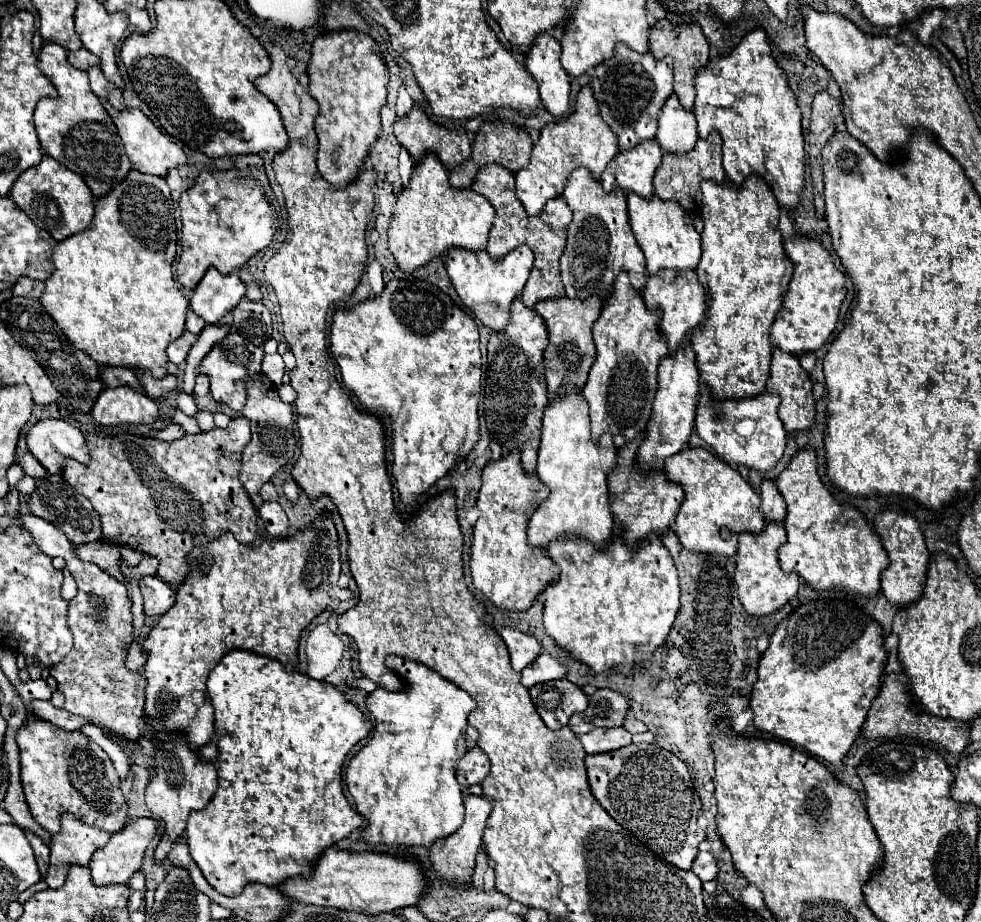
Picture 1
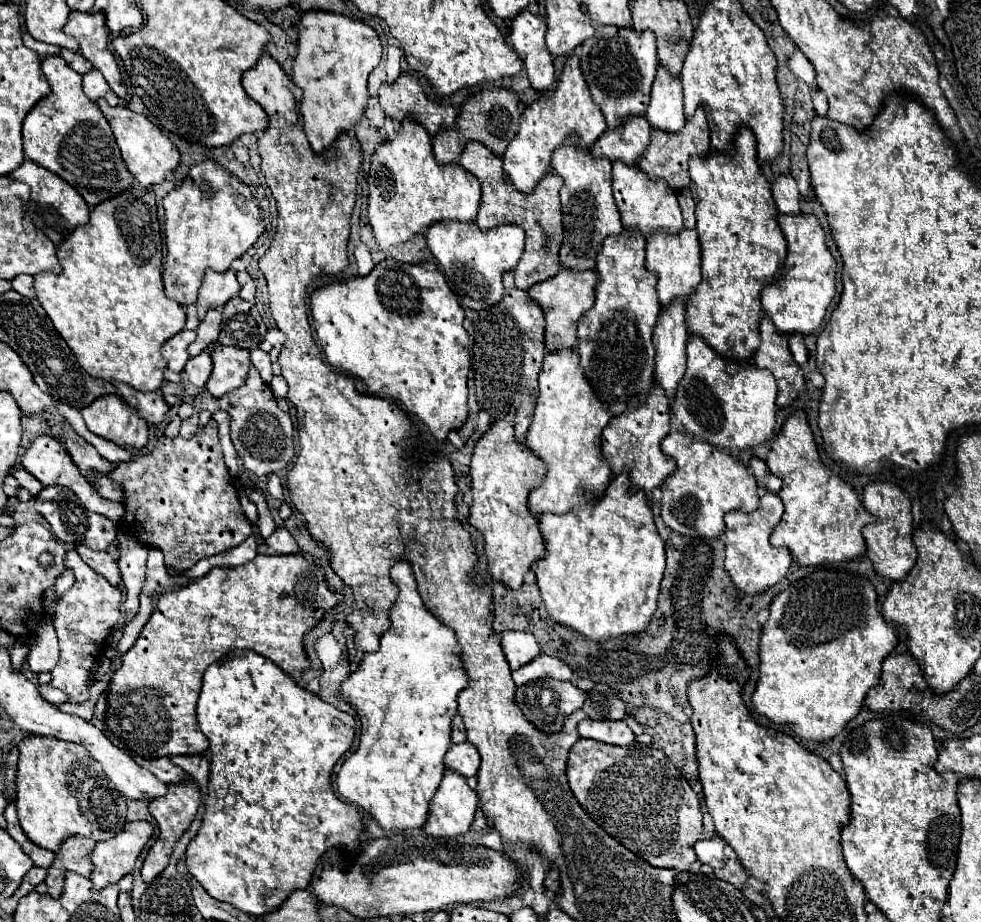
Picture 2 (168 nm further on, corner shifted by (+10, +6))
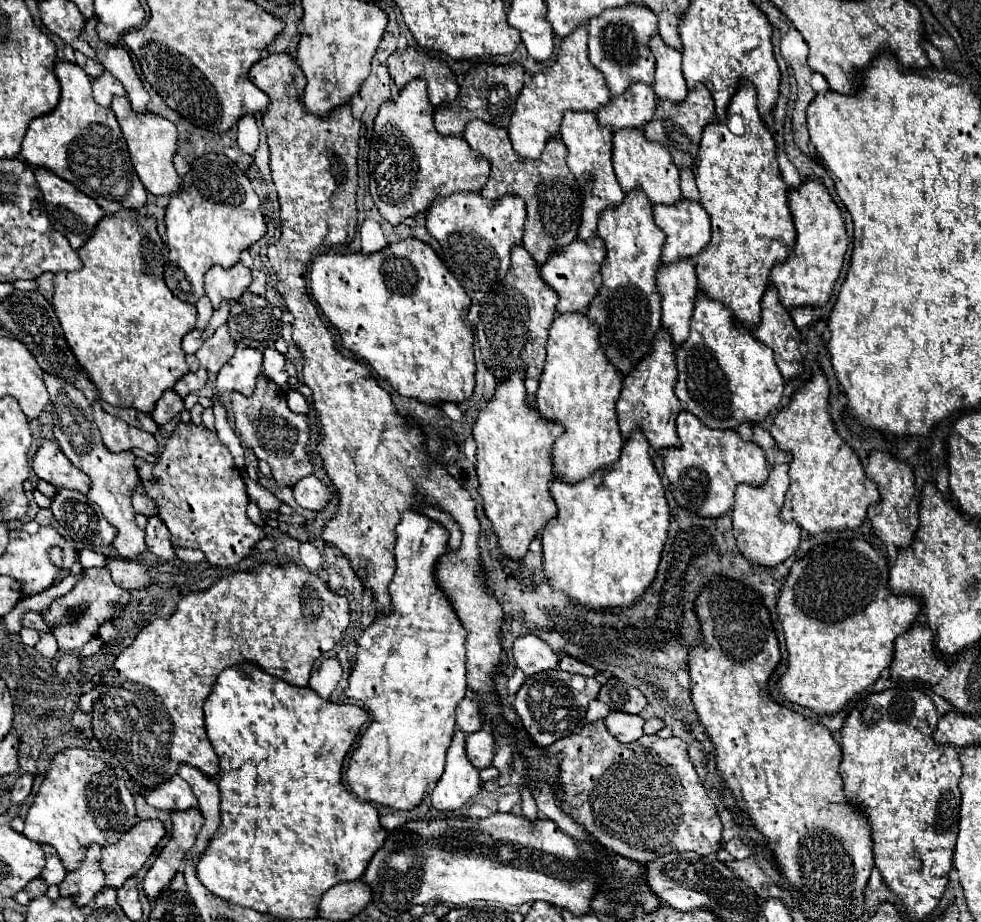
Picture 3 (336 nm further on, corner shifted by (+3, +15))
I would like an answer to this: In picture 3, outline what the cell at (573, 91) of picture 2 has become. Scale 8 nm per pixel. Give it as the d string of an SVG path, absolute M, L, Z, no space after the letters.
M577 27L569 37L563 39L557 59L539 75L533 75L529 83L521 89L515 105L515 115L511 117L509 137L515 153L521 159L541 157L549 139L559 137L561 117L565 111L591 111L597 113L611 99L605 79L599 69L593 69L587 55L587 29Z

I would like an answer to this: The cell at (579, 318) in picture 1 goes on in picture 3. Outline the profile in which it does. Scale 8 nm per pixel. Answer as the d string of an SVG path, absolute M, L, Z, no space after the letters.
M595 237L589 241L575 239L571 245L555 253L543 267L541 267L541 279L549 283L551 289L559 295L557 313L585 313L593 297L597 295L597 289L601 287L601 265L605 261L605 243Z

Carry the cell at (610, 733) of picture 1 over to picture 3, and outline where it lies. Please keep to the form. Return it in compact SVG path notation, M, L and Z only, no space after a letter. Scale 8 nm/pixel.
M611 711L605 719L603 719L605 727L609 729L609 733L613 737L617 737L621 743L631 743L643 737L643 717L639 715L629 715L629 713L621 713L621 711Z

